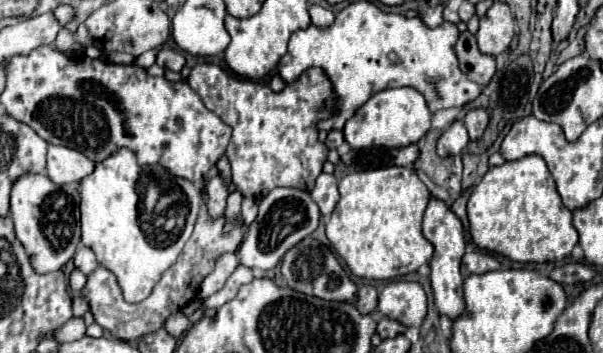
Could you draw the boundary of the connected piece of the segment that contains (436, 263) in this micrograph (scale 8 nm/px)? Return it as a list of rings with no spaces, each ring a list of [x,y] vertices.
[[[431,196],[425,216],[423,216],[423,236],[435,246],[433,258],[429,262],[435,306],[437,306],[439,314],[445,314],[453,320],[453,318],[457,318],[457,314],[461,314],[461,310],[465,310],[465,302],[463,302],[463,294],[461,294],[463,278],[459,272],[461,256],[465,254],[465,238],[463,238],[461,220],[451,212],[451,208],[443,200],[439,200],[435,196]]]

